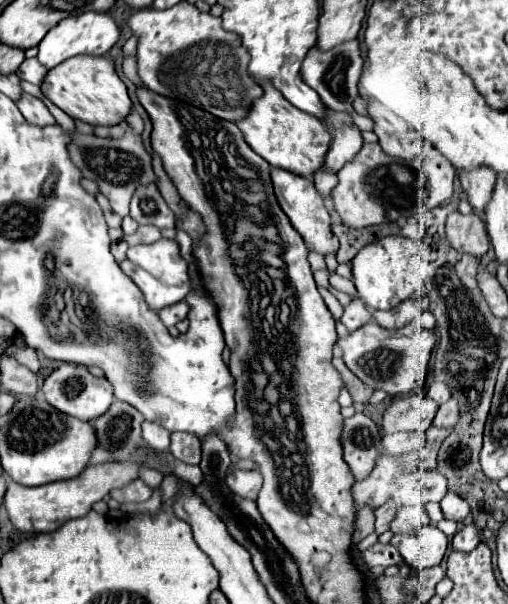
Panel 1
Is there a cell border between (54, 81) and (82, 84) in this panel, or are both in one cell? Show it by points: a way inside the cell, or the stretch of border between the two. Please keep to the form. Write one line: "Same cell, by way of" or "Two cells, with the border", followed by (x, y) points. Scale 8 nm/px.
Same cell, by way of (61, 80), (71, 89)

